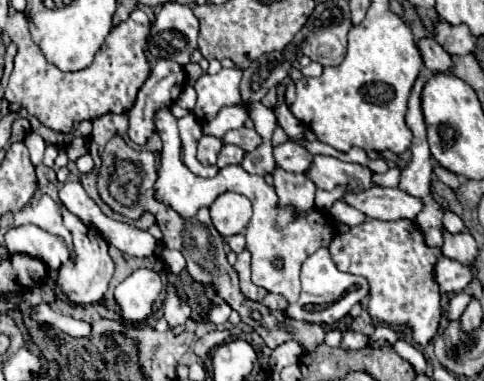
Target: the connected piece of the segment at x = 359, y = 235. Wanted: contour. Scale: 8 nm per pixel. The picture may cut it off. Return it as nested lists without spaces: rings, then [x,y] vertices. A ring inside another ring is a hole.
[[[367,220],[349,228],[333,238],[329,244],[331,258],[341,272],[359,274],[369,282],[367,312],[373,320],[407,326],[413,342],[427,346],[437,334],[439,320],[443,316],[441,292],[433,278],[433,266],[441,252],[433,246],[425,246],[425,234],[415,222],[409,220]]]

